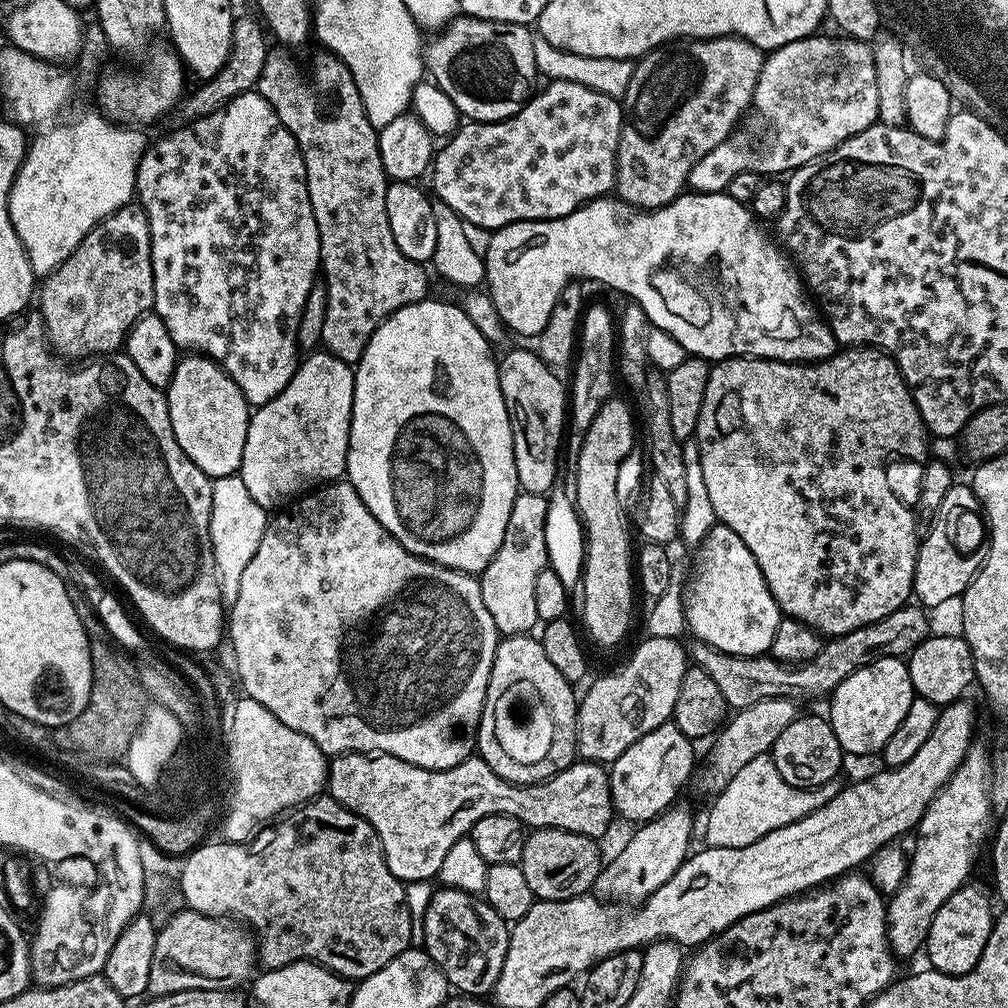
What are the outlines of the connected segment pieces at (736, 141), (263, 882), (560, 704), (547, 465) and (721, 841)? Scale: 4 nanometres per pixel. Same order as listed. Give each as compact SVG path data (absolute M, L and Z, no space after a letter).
M813 34L798 42L790 42L781 48L771 49L765 55L750 105L751 111L756 111L756 124L750 125L745 132L733 131L728 139L714 146L710 154L694 162L687 183L691 191L725 191L731 179L744 171L756 172L761 178L776 176L779 172L791 174L877 123L878 86L871 47L863 40L820 35Z
M317 798L309 800L306 804L301 804L299 808L291 809L287 814L281 815L275 822L269 823L267 826L260 829L247 844L230 844L227 842L219 842L220 844L211 844L211 842L205 842L196 848L187 856L183 857L182 863L184 864L180 868L180 888L178 884L178 892L184 895L184 900L189 909L194 912L201 912L207 916L218 916L221 918L231 918L245 926L247 926L254 933L256 942L258 945L258 964L261 969L267 970L270 968L281 968L287 964L293 964L299 960L312 960L315 964L321 964L324 968L328 968L331 972L337 972L339 976L344 977L349 982L359 982L364 980L370 974L374 974L378 970L382 970L382 966L386 966L386 962L390 962L394 958L398 958L398 954L402 954L410 946L411 936L411 914L406 902L406 894L404 893L405 885L398 878L394 878L394 874L390 874L390 866L386 866L386 858L384 857L384 851L380 845L380 839L375 830L370 826L370 822L366 822L362 817L356 816L349 808L344 808L338 801L331 798Z
M535 635L505 636L497 643L494 666L490 666L490 682L486 686L486 702L476 735L476 748L480 759L485 760L504 780L512 784L538 784L557 776L577 759L576 714L578 696L554 665L546 658L539 639Z
M531 347L512 348L498 360L500 389L512 427L514 466L521 489L539 496L558 484L562 441L566 436L566 384Z
M771 755L750 758L734 778L730 778L730 786L715 797L712 809L708 812L708 825L704 828L705 845L713 848L741 848L750 842L758 842L770 830L778 830L782 826L790 826L798 818L806 818L806 814L816 812L830 798L834 798L844 789L845 781L837 778L827 780L818 788L799 788L790 786L782 774L778 774L778 766L774 766Z

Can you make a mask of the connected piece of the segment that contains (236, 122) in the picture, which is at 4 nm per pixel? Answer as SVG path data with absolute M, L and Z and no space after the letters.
M255 90L236 96L218 112L173 129L157 144L145 147L136 171L136 196L148 216L152 239L154 314L166 322L177 349L209 356L234 378L249 405L266 404L296 372L298 322L306 294L322 268L300 147L270 102Z

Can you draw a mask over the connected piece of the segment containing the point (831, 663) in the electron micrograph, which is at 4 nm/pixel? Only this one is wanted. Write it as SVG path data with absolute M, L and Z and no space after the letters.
M909 602L878 622L862 626L845 636L831 637L813 660L805 660L803 664L786 664L782 660L776 660L771 654L726 654L698 639L691 641L690 660L695 667L706 670L706 674L714 678L714 683L717 684L718 690L722 690L722 698L726 698L729 709L739 710L746 706L754 706L754 702L762 698L786 698L803 702L812 700L815 696L827 697L839 684L846 682L846 678L854 674L854 670L870 662L887 656L907 657L908 653L914 651L930 635L927 615L929 616L929 613L923 607Z

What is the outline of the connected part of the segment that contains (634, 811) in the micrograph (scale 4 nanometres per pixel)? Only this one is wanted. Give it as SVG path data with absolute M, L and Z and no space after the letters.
M671 722L650 730L650 734L642 734L642 738L638 738L630 750L623 752L610 765L608 781L615 815L633 822L643 822L667 812L677 803L679 796L676 795L683 790L684 783L691 776L693 779L692 748L693 741Z

